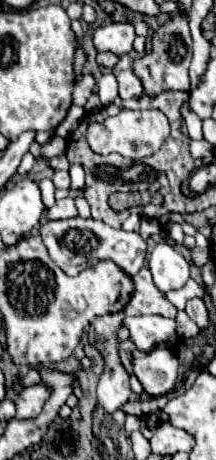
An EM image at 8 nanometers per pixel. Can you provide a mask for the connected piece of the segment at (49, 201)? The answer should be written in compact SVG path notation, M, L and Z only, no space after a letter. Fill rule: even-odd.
M40 180L38 182L38 188L42 192L42 202L46 208L52 208L54 206L54 184L50 180Z

